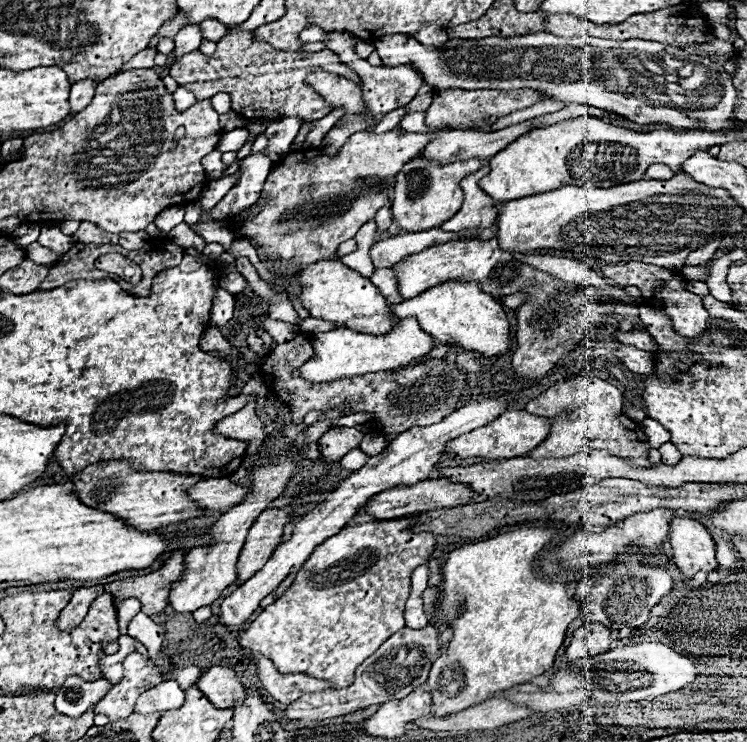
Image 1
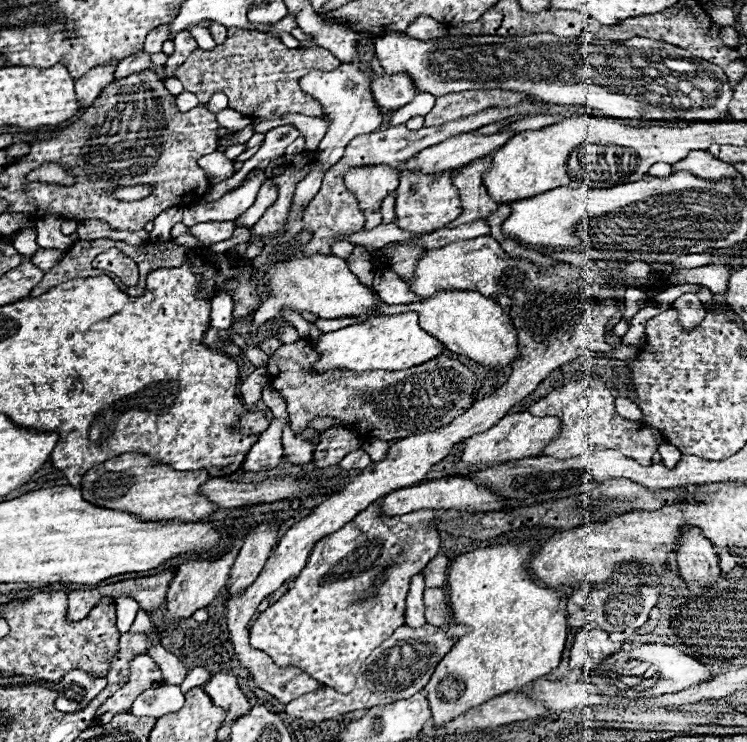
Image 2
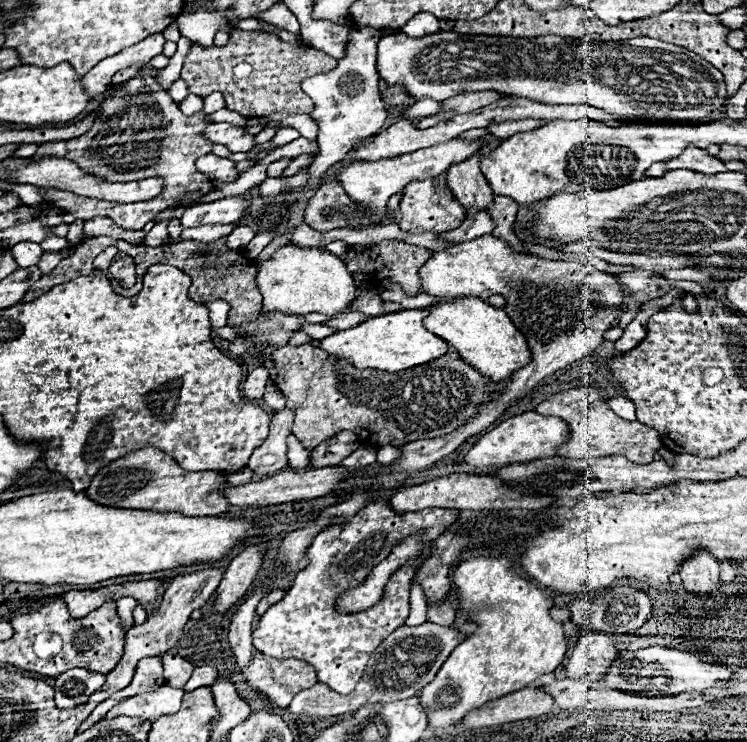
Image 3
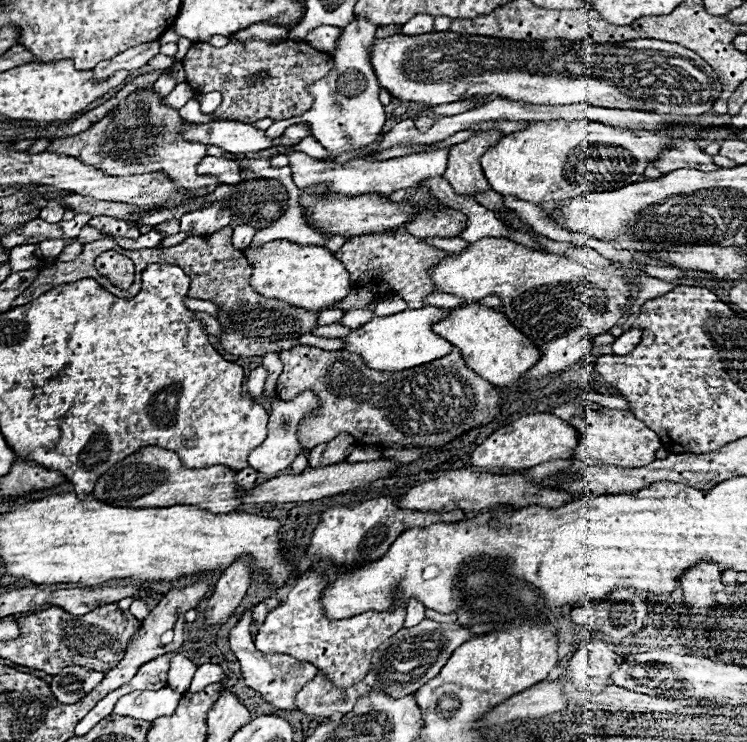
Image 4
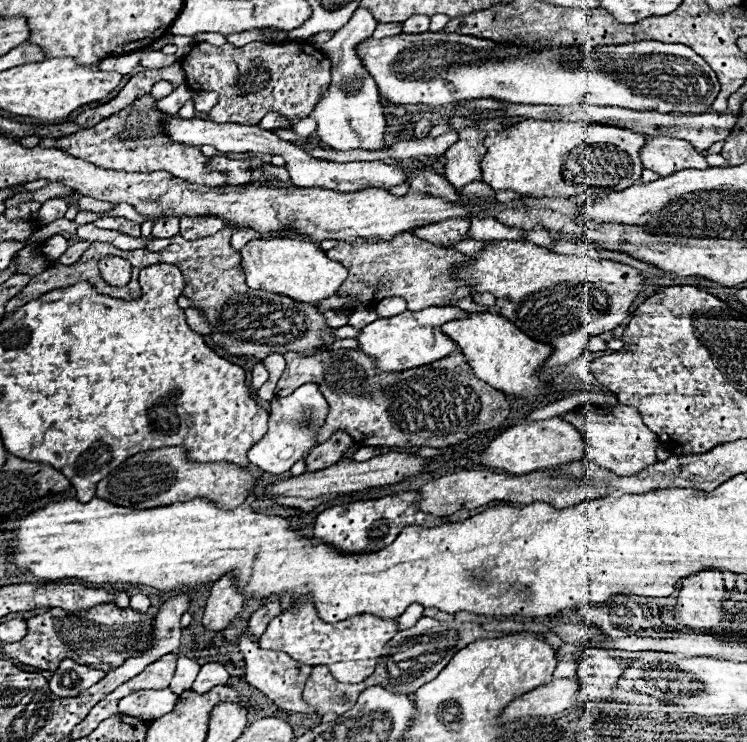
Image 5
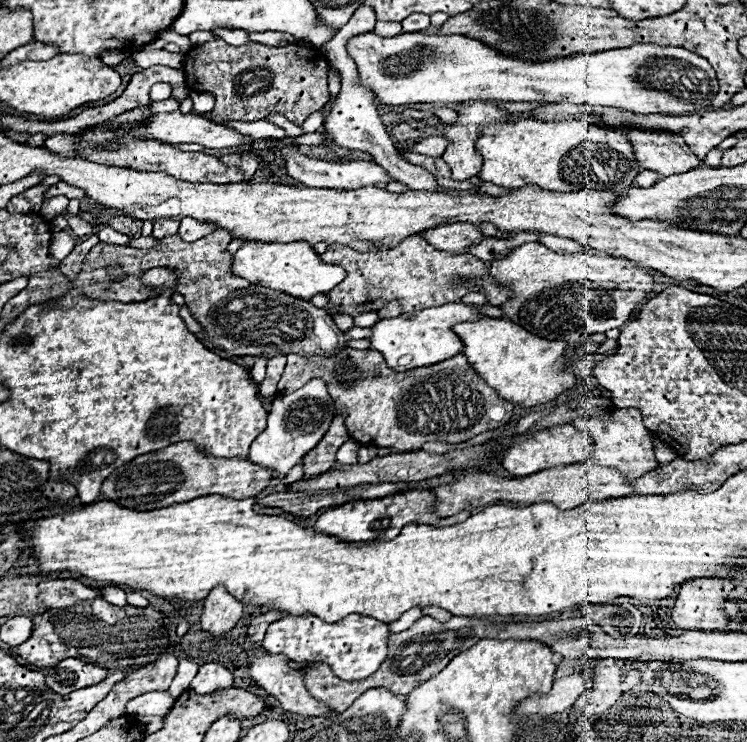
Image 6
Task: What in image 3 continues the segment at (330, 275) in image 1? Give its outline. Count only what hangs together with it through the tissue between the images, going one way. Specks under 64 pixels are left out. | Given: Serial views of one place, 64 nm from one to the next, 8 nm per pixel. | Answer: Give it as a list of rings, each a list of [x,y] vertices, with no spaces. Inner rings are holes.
[[[294,244],[278,248],[270,260],[260,264],[256,282],[264,296],[262,314],[284,312],[304,316],[308,312],[318,312],[338,316],[348,312],[358,296],[354,278],[338,256],[322,248],[298,248]]]

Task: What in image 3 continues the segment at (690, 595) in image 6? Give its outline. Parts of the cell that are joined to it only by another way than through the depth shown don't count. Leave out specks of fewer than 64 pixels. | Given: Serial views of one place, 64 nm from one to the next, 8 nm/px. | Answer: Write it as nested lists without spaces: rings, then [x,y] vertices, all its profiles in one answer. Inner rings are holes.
[[[698,548],[692,556],[688,556],[678,568],[682,584],[692,594],[710,594],[720,586],[720,564],[718,560],[704,548]]]

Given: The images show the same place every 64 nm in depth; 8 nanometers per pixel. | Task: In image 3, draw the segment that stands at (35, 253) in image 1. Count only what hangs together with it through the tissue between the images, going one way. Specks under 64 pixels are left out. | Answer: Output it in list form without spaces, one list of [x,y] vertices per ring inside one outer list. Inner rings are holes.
[[[44,252],[42,256],[40,256],[40,260],[38,260],[38,268],[44,272],[44,274],[48,274],[48,272],[52,272],[54,268],[56,268],[56,264],[62,260],[62,254],[60,252]]]

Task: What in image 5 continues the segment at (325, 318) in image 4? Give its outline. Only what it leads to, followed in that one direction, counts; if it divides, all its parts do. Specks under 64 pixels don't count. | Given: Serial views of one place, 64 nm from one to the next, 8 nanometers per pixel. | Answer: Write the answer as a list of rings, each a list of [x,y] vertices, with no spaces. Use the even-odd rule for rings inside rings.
[[[326,310],[324,316],[326,316],[326,324],[330,328],[340,328],[340,326],[346,326],[348,324],[348,314],[346,310]]]

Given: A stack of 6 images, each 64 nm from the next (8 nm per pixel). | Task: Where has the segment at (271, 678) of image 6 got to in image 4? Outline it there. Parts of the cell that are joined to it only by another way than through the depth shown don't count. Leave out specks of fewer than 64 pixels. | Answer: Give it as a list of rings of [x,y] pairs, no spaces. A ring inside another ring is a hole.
[[[246,610],[242,614],[242,618],[238,620],[238,624],[230,630],[230,646],[232,652],[236,654],[242,674],[246,678],[246,684],[250,688],[254,688],[258,694],[264,696],[264,700],[268,700],[272,706],[280,708],[280,710],[294,710],[294,698],[296,694],[308,684],[310,678],[316,676],[316,668],[312,664],[294,660],[290,656],[282,656],[282,654],[262,654],[256,650],[252,634],[250,634],[250,624],[252,624],[252,610]]]

